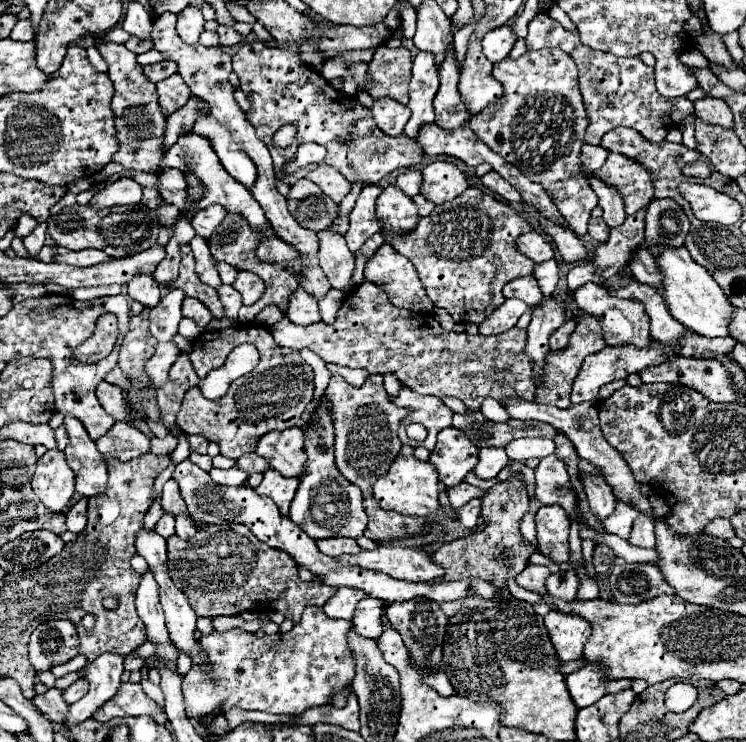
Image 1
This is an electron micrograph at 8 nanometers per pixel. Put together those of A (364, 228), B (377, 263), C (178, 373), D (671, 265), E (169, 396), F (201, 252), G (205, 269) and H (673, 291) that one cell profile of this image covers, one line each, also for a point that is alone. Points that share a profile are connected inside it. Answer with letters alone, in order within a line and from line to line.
A
B
C E
D H
F G

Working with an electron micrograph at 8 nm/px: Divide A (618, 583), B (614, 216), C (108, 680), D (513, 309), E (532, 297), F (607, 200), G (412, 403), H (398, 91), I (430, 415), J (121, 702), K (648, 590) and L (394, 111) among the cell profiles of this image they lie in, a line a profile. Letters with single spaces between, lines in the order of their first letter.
A K
B F
C
D
E
G I
H
J
L

